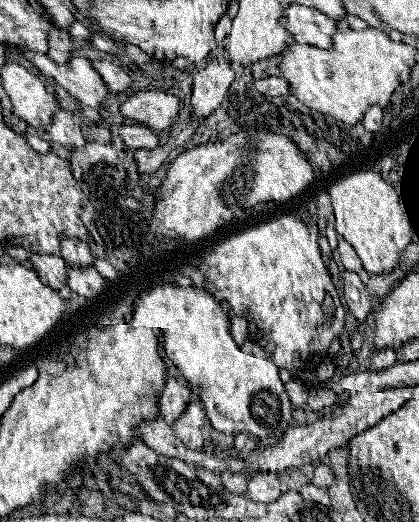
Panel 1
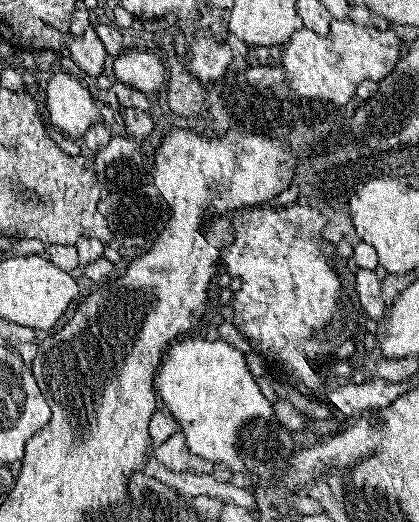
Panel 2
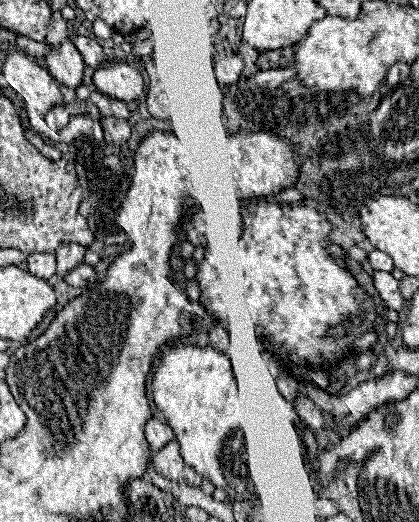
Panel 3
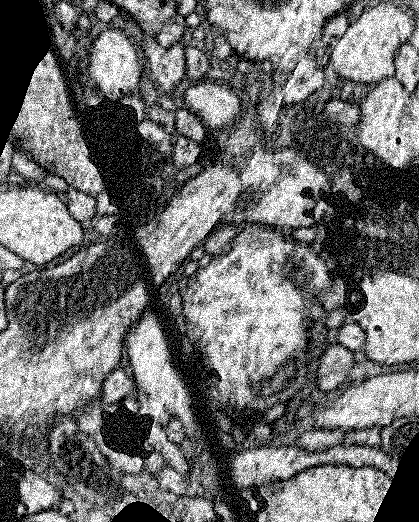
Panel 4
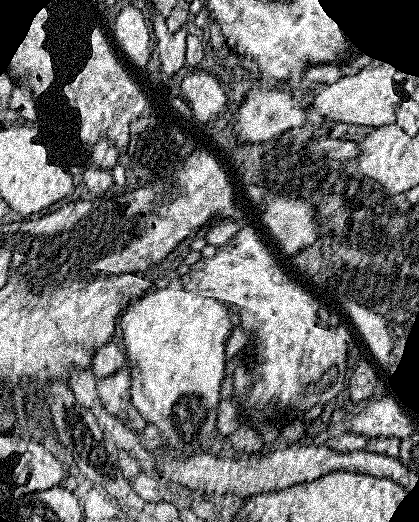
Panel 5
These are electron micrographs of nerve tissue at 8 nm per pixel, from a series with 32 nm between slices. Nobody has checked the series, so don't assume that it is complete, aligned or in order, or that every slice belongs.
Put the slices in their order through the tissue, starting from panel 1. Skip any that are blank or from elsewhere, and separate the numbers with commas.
1, 5, 4, 2, 3

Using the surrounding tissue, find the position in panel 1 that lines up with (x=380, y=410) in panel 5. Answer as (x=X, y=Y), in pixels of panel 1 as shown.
(x=388, y=319)

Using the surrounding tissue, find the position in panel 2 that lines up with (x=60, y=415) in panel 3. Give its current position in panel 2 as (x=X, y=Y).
(x=79, y=410)

